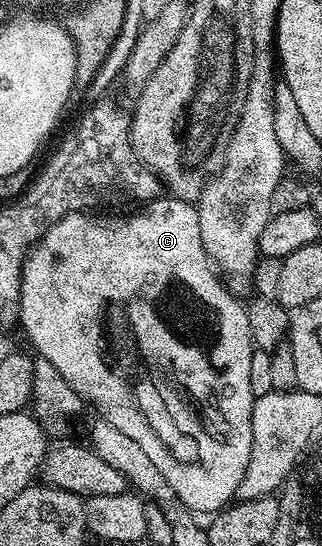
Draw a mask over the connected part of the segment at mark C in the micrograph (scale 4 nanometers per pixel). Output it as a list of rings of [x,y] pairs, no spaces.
[[[162,196],[156,198],[155,201],[148,203],[144,208],[138,209],[130,218],[104,218],[104,213],[101,212],[82,212],[79,214],[68,214],[63,216],[55,224],[51,224],[51,228],[47,228],[47,232],[43,237],[33,245],[33,249],[29,251],[25,257],[25,263],[21,269],[21,300],[19,303],[19,322],[25,328],[25,334],[33,341],[33,346],[38,350],[40,357],[44,361],[50,362],[55,368],[55,372],[59,372],[59,376],[63,380],[67,380],[67,384],[71,384],[71,388],[81,398],[82,403],[94,406],[98,410],[100,417],[104,421],[109,422],[115,428],[119,428],[119,432],[124,432],[127,436],[131,436],[131,440],[135,440],[135,444],[139,444],[139,448],[143,448],[143,453],[155,463],[155,468],[159,468],[159,472],[163,472],[164,478],[167,479],[167,484],[171,484],[171,488],[175,488],[175,496],[179,496],[179,500],[187,507],[188,510],[196,512],[198,515],[212,515],[218,510],[225,509],[234,501],[234,494],[239,488],[239,482],[243,479],[244,470],[247,468],[248,461],[251,457],[251,418],[254,396],[251,392],[251,356],[253,355],[255,345],[251,328],[248,326],[248,312],[244,305],[234,295],[230,294],[228,286],[219,277],[218,271],[210,262],[207,252],[201,243],[199,236],[199,220],[197,219],[197,208],[193,202],[184,202],[181,198],[172,196]]]

